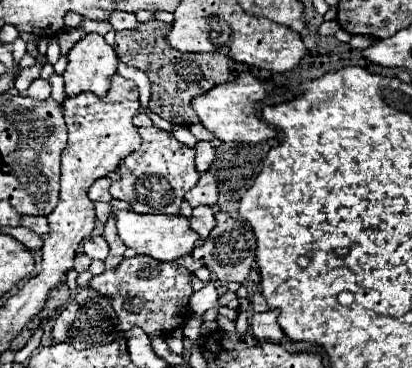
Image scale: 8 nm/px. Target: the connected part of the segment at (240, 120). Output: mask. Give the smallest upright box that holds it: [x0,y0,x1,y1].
[193,73,277,143]

